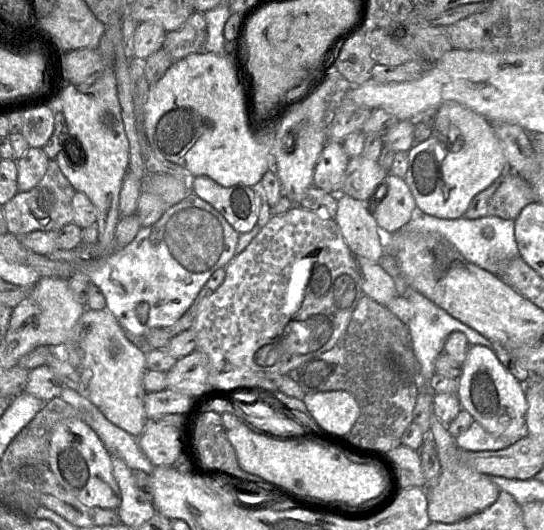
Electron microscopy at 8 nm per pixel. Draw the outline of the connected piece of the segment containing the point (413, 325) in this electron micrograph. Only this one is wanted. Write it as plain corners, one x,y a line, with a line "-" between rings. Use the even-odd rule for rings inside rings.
409,286
407,288
406,296
414,307
414,316
407,324
412,342
412,349
418,363
418,372
427,381
429,381
434,375
435,361
443,352
445,340
452,332
462,332
466,336
470,345
480,345
492,349
492,344
488,339
474,329
452,317
445,310

